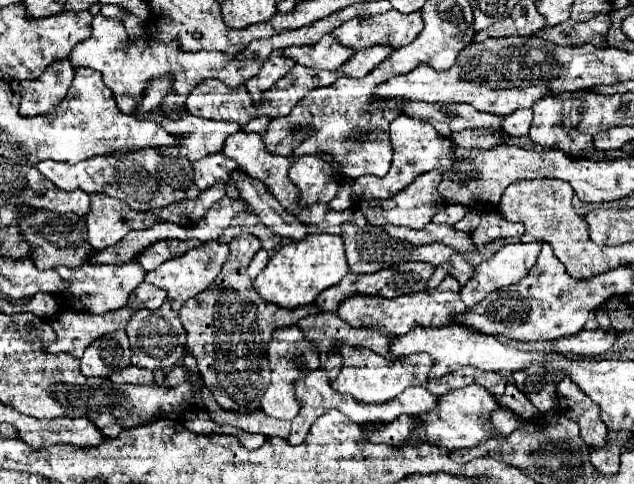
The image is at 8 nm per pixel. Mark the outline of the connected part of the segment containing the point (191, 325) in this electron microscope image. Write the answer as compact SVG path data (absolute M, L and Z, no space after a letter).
M239 234L229 242L229 248L231 256L213 286L199 296L189 298L179 312L179 318L187 332L187 352L197 360L199 374L217 404L223 410L249 412L261 406L261 398L271 380L267 348L273 330L293 326L309 314L319 314L321 308L313 304L297 310L281 310L279 306L265 302L255 292L247 274L251 258L261 250L261 240L253 234Z

